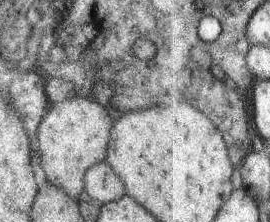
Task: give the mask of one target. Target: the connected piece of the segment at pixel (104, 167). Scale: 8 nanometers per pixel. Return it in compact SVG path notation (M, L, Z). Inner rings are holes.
M100 162L88 168L83 182L84 191L90 199L96 200L99 204L116 201L124 196L125 188L122 180L106 162Z

